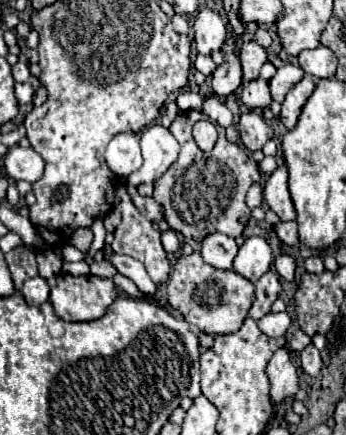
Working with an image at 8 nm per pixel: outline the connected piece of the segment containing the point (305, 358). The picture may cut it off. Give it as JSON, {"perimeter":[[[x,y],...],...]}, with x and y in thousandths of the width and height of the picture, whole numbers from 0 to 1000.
{"perimeter":[[[893,791],[876,809],[870,809],[870,846],[893,860],[893,864],[916,864],[928,851],[928,818],[922,805],[910,800],[910,791]]]}

